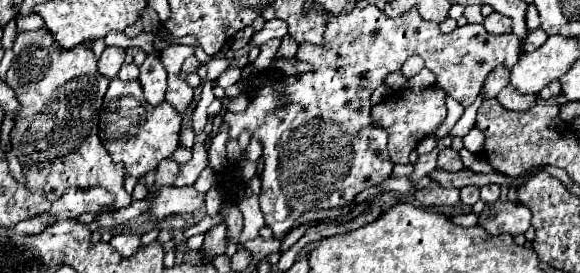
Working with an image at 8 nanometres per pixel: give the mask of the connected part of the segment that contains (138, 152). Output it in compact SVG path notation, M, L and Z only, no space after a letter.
M113 77L109 89L103 97L103 107L99 115L99 139L109 151L115 163L125 165L125 175L141 177L153 171L157 163L175 153L179 147L177 135L181 129L181 115L167 101L153 107L145 101L139 81L121 81Z

